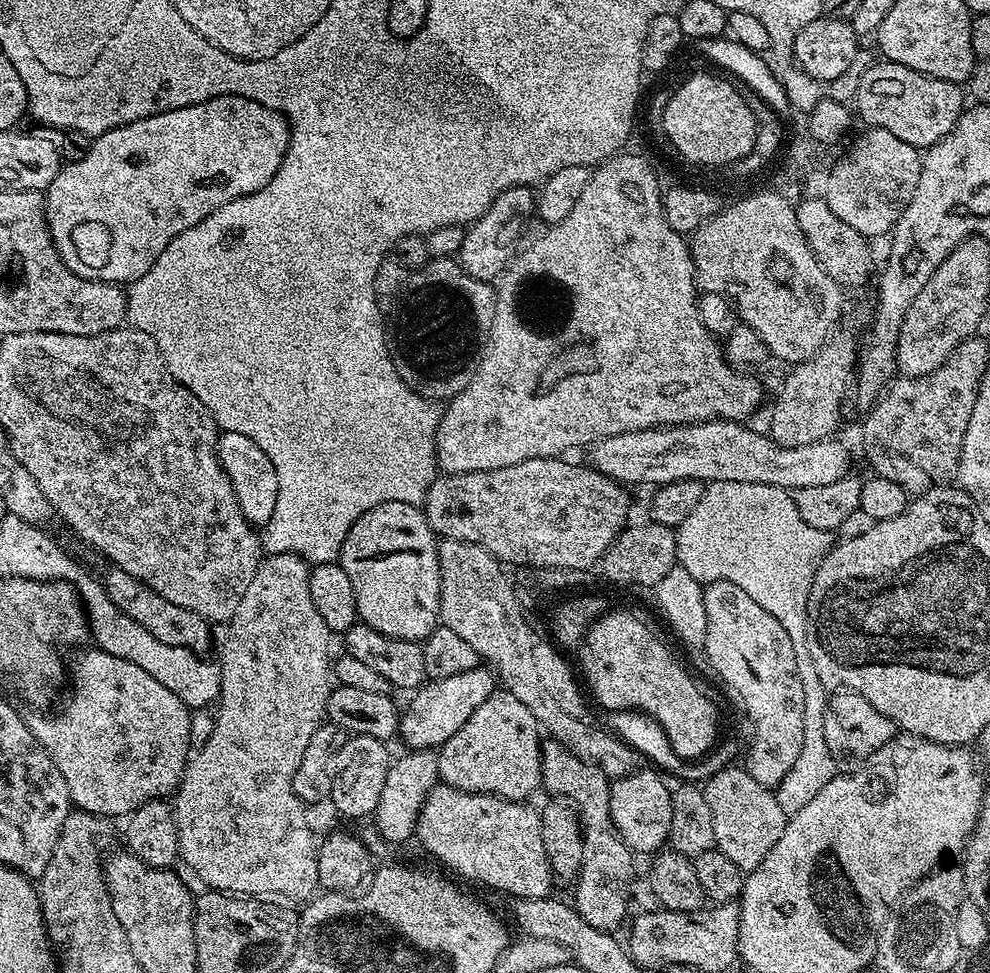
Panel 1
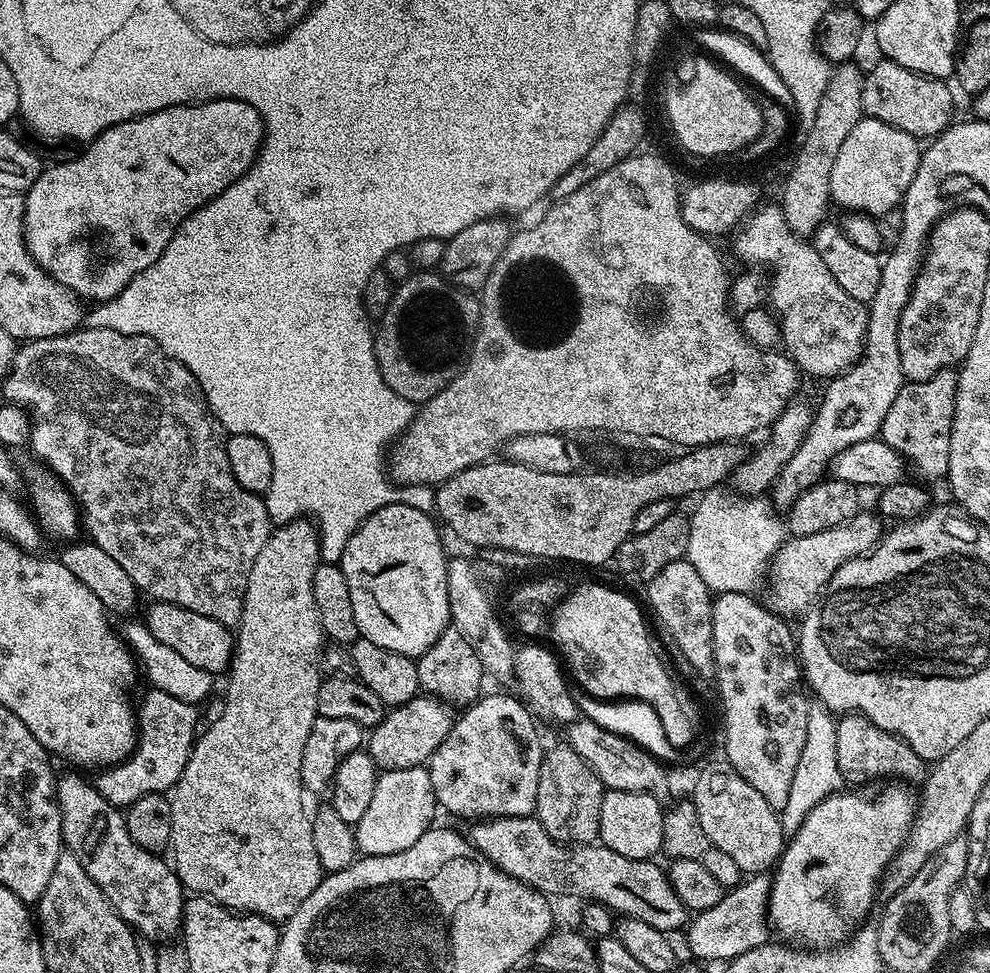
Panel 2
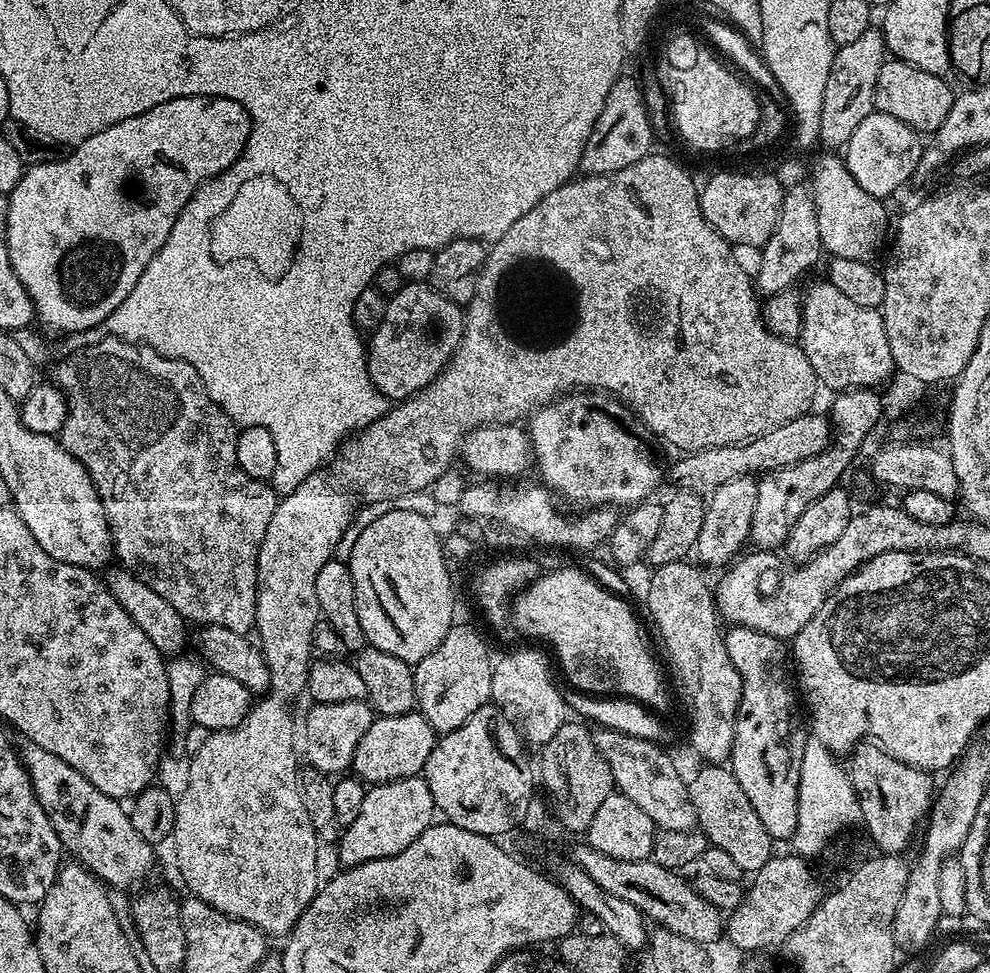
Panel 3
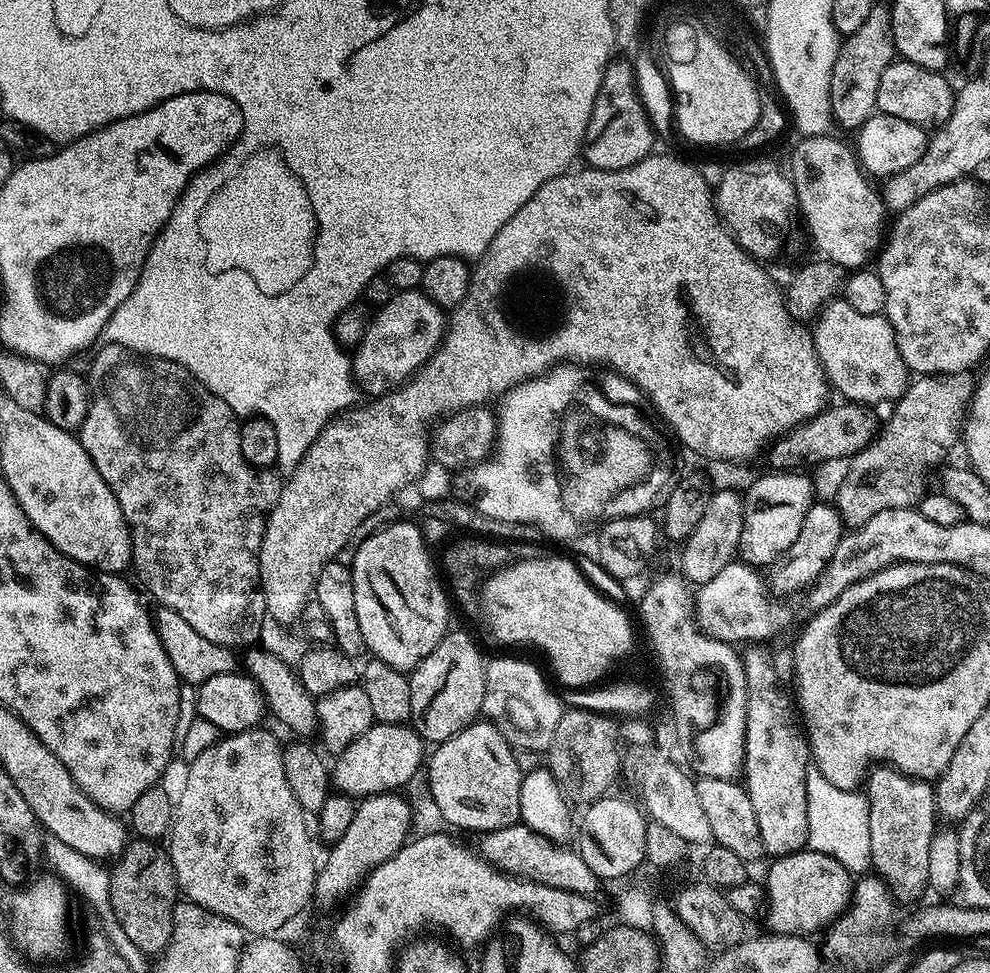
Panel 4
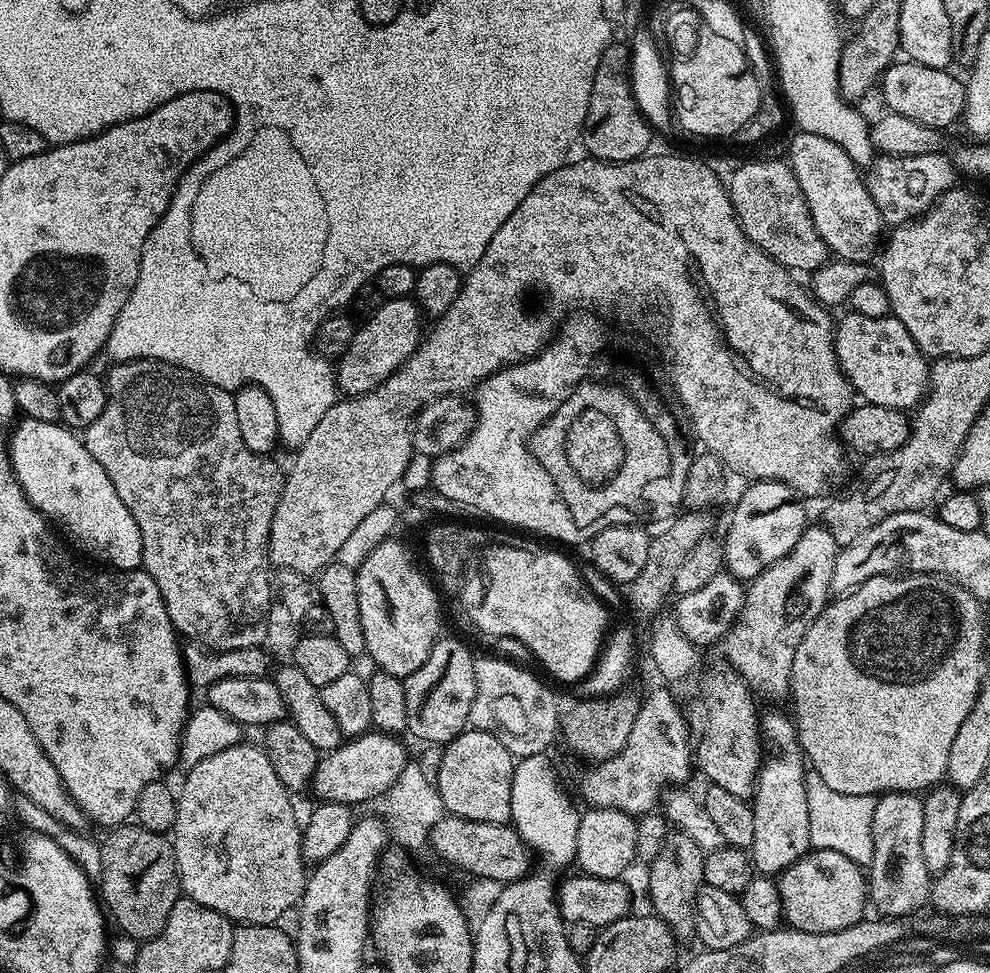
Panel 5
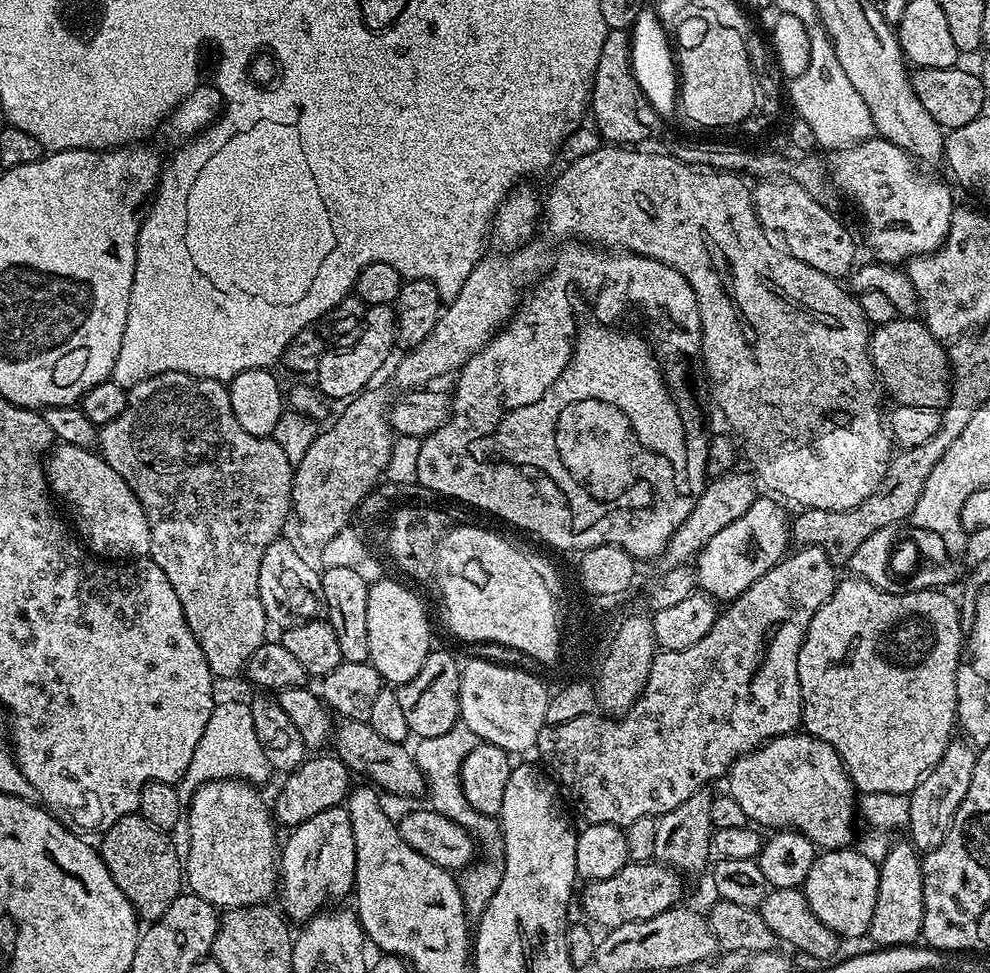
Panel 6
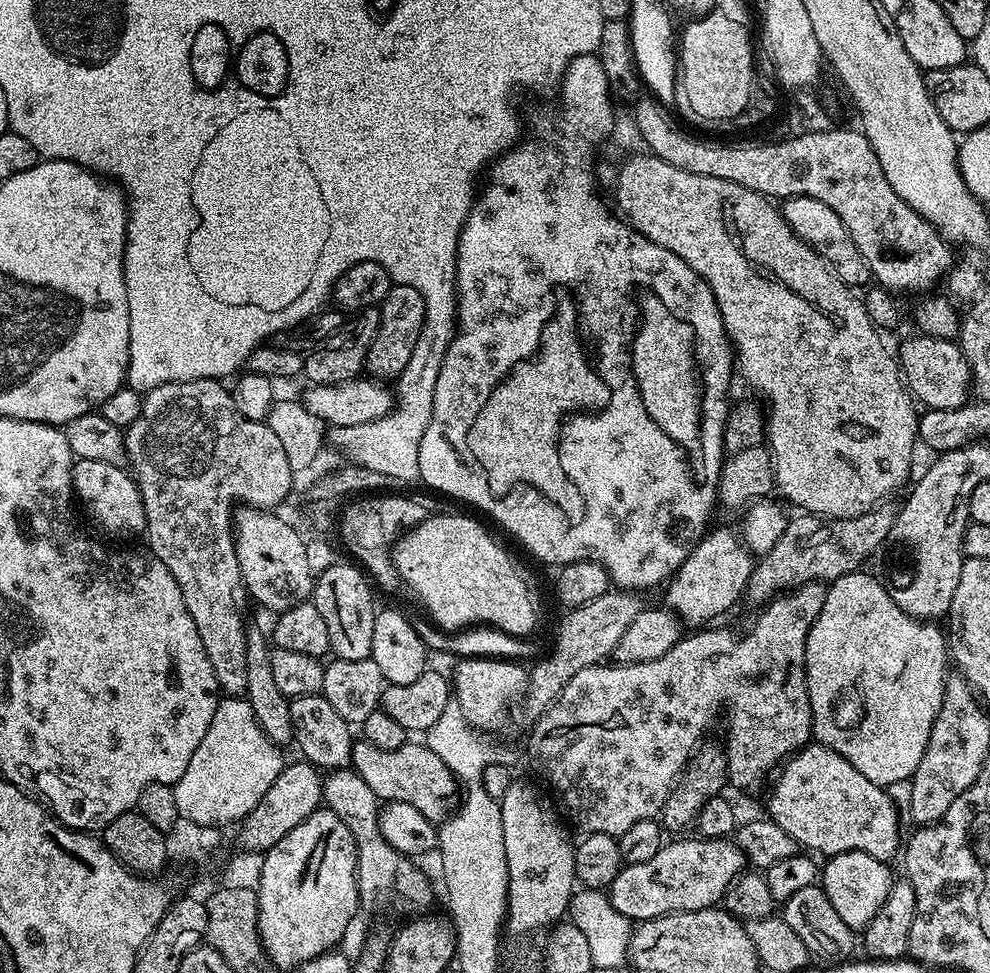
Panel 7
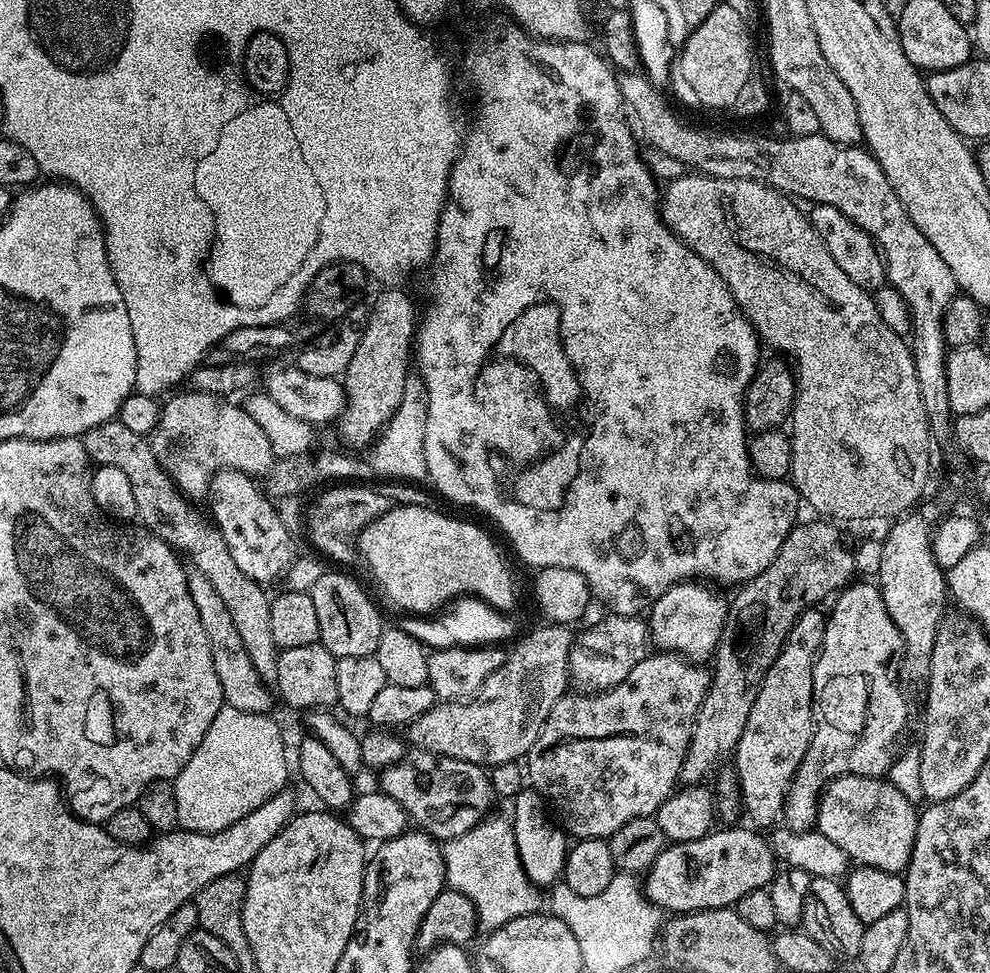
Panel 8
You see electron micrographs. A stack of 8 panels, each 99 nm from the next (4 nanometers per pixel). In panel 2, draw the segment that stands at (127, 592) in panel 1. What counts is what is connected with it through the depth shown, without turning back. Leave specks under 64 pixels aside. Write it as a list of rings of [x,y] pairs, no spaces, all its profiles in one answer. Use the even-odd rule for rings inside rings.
[[[152,600],[149,605],[146,623],[150,634],[154,634],[162,646],[170,646],[170,650],[182,654],[182,658],[186,658],[186,662],[191,662],[193,666],[198,666],[198,670],[213,674],[229,671],[234,651],[234,632],[229,625],[214,622],[214,618],[206,618],[206,614],[194,614],[194,610],[186,610],[170,602]]]

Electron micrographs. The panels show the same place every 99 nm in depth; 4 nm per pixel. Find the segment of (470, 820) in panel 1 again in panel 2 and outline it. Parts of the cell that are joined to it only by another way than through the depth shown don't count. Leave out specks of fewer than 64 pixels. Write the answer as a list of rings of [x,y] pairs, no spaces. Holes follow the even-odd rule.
[[[535,815],[497,816],[475,821],[466,835],[477,850],[506,874],[518,878],[539,892],[555,898],[565,892],[581,896],[581,901],[603,904],[605,908],[624,918],[641,920],[665,934],[675,928],[683,929],[690,919],[688,908],[674,894],[667,871],[656,865],[655,859],[635,860],[614,854],[605,844],[557,844],[546,834]]]

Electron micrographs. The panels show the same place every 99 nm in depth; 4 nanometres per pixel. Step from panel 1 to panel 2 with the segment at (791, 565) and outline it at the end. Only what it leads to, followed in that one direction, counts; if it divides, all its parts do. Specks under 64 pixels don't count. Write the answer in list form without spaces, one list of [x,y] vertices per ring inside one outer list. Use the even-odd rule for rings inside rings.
[[[709,490],[699,497],[696,509],[690,512],[688,529],[690,538],[688,539],[687,560],[702,574],[702,582],[713,593],[722,592],[747,592],[753,591],[752,587],[767,573],[768,566],[772,562],[772,557],[784,544],[786,539],[786,524],[780,520],[777,509],[773,507],[767,499],[759,495],[741,495],[735,491],[720,492],[724,490]],[[816,702],[809,707],[806,718],[806,742],[802,745],[802,754],[798,757],[798,766],[794,766],[794,782],[790,782],[790,794],[786,802],[778,809],[780,825],[785,834],[798,831],[806,814],[818,806],[828,796],[841,791],[842,781],[838,770],[838,749],[834,747],[837,717],[823,704]]]

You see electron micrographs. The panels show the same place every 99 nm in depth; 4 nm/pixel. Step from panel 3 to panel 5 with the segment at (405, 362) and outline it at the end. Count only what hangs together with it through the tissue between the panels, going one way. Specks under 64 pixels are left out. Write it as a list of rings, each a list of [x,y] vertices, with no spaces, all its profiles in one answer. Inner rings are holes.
[[[403,296],[393,300],[385,299],[378,310],[367,317],[357,327],[350,346],[335,361],[336,387],[345,397],[364,396],[372,392],[390,374],[398,371],[405,362],[415,354],[420,345],[422,331],[420,332],[422,313],[420,305],[415,299]]]

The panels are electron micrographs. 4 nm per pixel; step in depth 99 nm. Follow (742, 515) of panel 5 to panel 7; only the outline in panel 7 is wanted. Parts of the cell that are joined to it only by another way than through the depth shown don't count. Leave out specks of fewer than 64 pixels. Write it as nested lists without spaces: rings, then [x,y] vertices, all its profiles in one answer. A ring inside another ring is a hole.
[[[726,529],[711,531],[696,545],[682,562],[682,566],[667,581],[667,607],[680,617],[685,625],[708,626],[728,612],[736,604],[736,599],[745,595],[748,579],[754,567],[754,556],[747,544],[739,535],[736,536]]]

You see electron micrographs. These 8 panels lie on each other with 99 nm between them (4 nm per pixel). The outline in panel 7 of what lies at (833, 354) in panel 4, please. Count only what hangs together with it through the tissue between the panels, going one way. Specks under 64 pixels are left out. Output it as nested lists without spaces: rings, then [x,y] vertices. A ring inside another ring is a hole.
[[[915,334],[898,351],[898,363],[908,391],[925,409],[961,408],[969,403],[972,387],[972,372],[964,353],[960,351],[956,340],[943,340],[923,334]],[[921,400],[921,401],[920,401]]]

